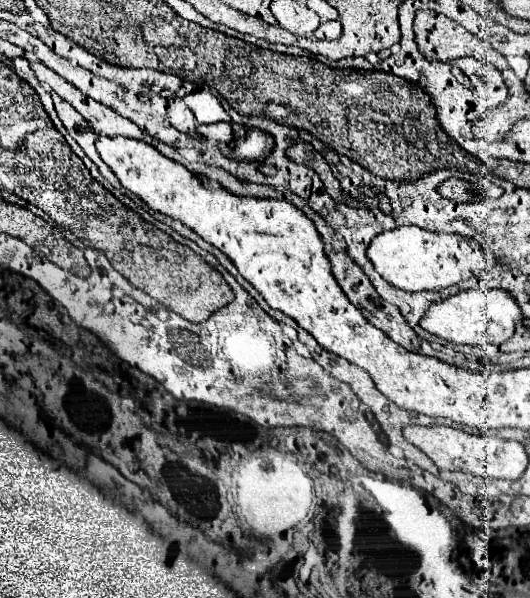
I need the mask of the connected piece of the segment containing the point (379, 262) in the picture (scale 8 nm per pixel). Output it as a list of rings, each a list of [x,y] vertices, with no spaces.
[[[408,225],[392,231],[384,231],[374,237],[368,247],[368,259],[374,263],[374,269],[394,287],[410,293],[418,291],[442,291],[452,285],[458,285],[464,279],[464,267],[472,273],[484,273],[496,263],[494,255],[484,255],[484,251],[466,237],[460,235],[442,235],[424,231],[420,227]]]

